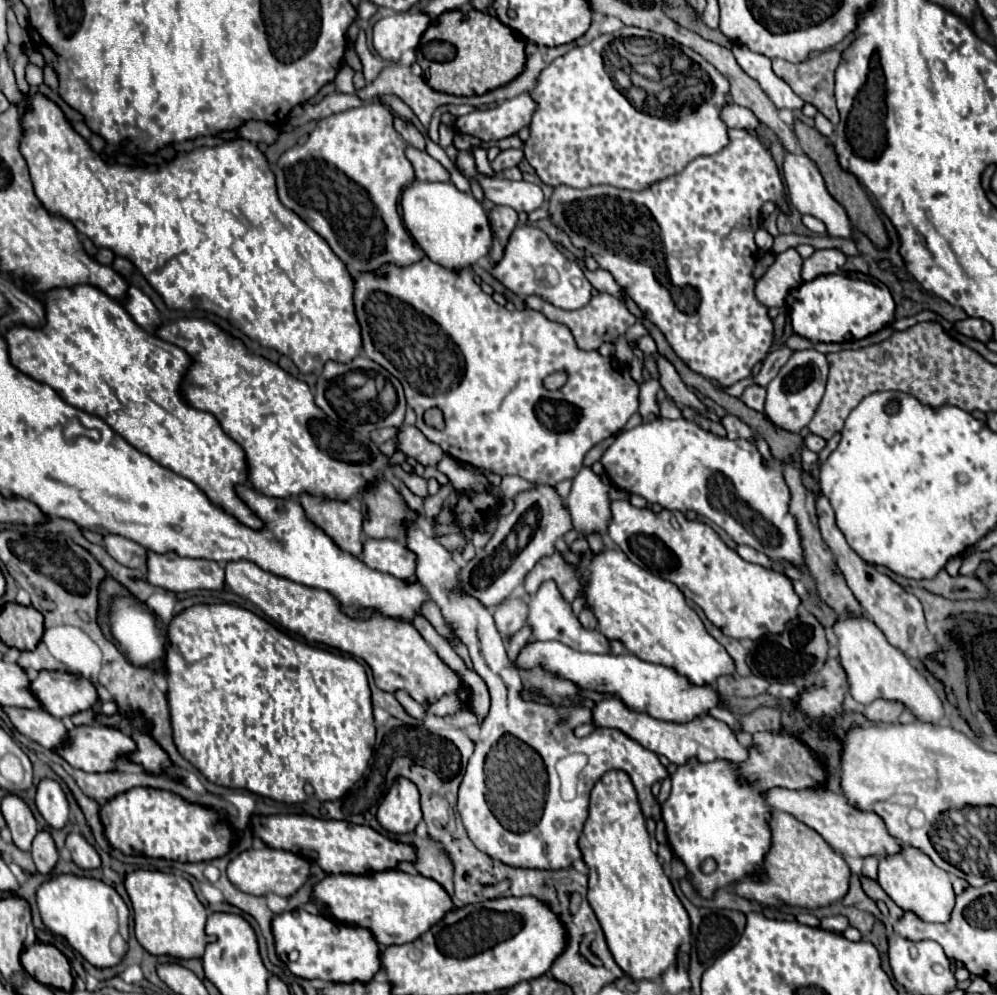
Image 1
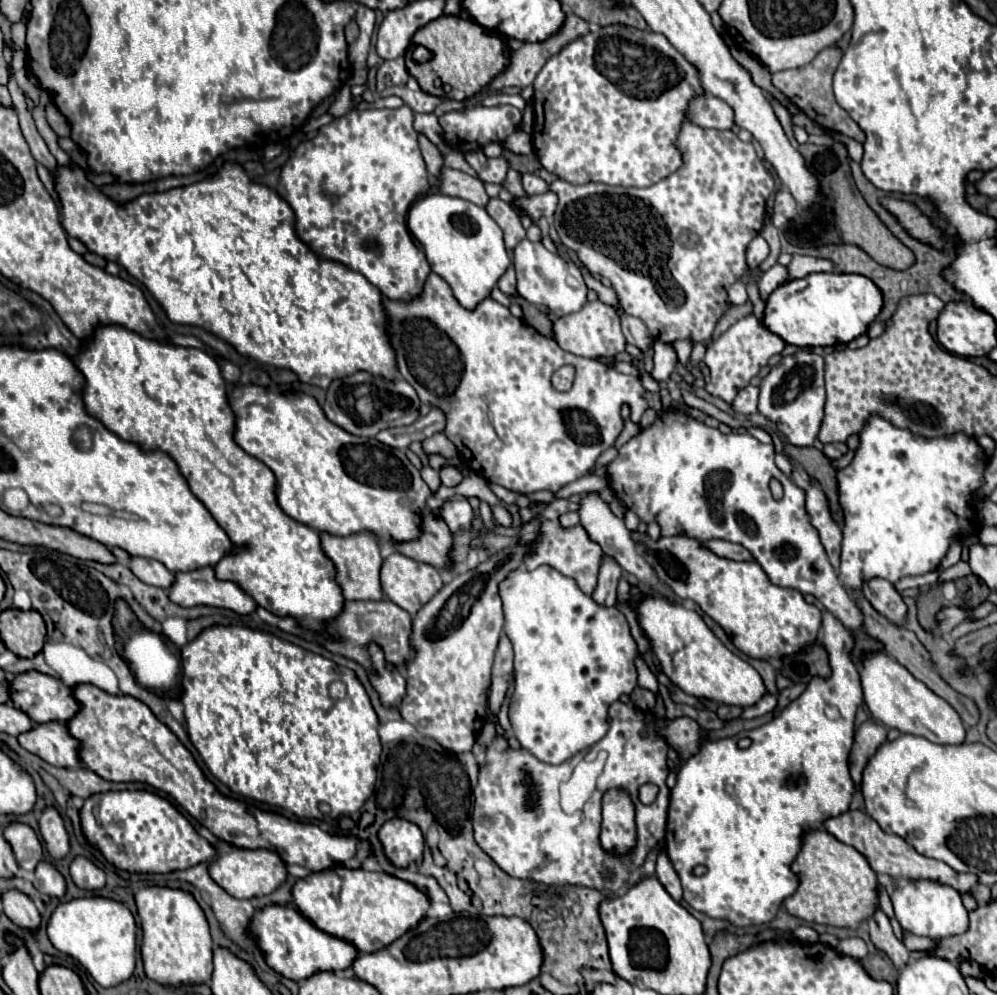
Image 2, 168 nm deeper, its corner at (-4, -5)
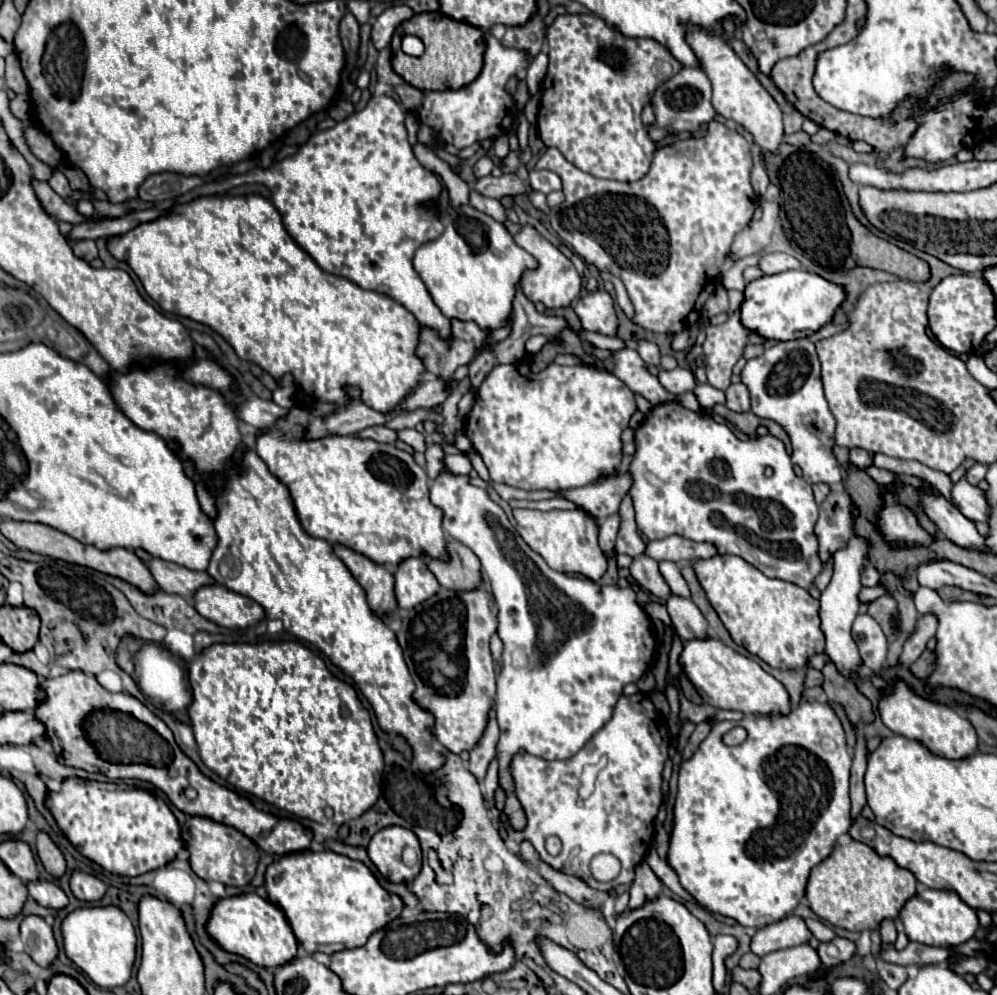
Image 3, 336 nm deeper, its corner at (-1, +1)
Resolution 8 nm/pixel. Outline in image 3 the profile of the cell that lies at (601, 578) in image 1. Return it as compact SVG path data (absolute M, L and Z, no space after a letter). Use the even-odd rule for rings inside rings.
M690 639L684 641L678 663L700 693L700 697L716 709L732 709L742 713L788 713L788 693L784 685L766 673L756 661L736 653L720 639Z

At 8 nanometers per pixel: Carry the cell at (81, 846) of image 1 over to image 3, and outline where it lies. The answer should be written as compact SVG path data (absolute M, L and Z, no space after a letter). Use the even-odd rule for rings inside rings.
M78 869L72 871L70 889L72 889L74 897L78 897L80 901L98 901L106 893L106 885L100 879L96 879L88 873L82 873Z

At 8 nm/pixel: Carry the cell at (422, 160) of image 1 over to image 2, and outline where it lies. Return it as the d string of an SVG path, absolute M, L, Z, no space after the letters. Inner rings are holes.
M443 167L443 171L441 171L441 193L449 195L449 197L459 197L459 199L471 201L479 207L485 207L489 201L485 183L481 179L471 177L463 171L447 169L447 167Z

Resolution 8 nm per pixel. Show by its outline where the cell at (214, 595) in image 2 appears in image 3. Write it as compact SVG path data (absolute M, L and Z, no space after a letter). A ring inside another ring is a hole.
M202 585L194 591L190 603L198 613L222 627L248 627L264 617L264 609L222 585Z

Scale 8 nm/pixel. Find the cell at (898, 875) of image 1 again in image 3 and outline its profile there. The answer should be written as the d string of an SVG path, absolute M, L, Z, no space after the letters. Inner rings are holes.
M918 887L916 895L912 895L902 907L898 919L904 925L904 931L910 941L934 945L934 947L950 947L964 943L972 939L980 927L976 911L968 907L954 891L946 891L946 889L938 891L928 887Z

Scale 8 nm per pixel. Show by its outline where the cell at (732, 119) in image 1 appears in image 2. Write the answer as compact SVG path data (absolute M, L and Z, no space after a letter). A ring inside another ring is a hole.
M701 93L693 97L685 111L687 119L703 129L731 129L733 109L711 93Z

